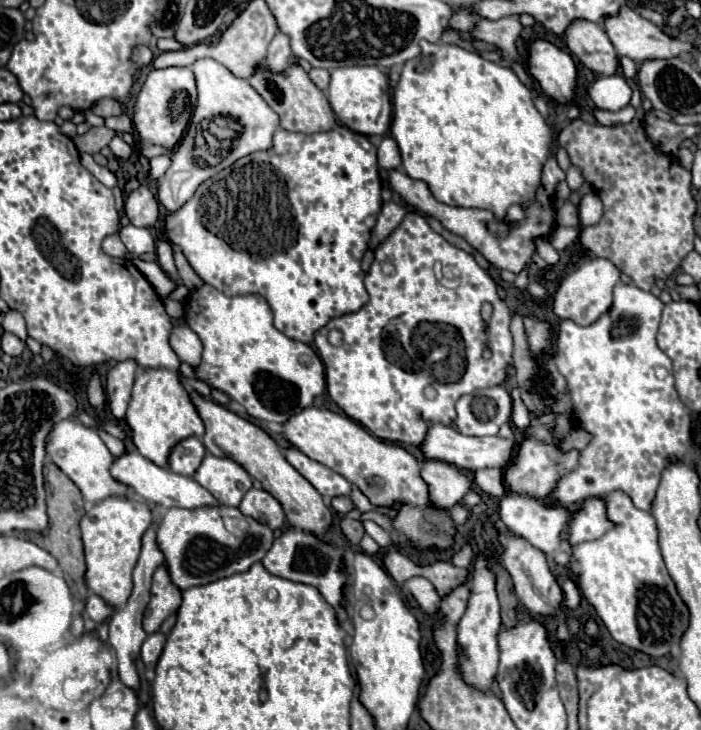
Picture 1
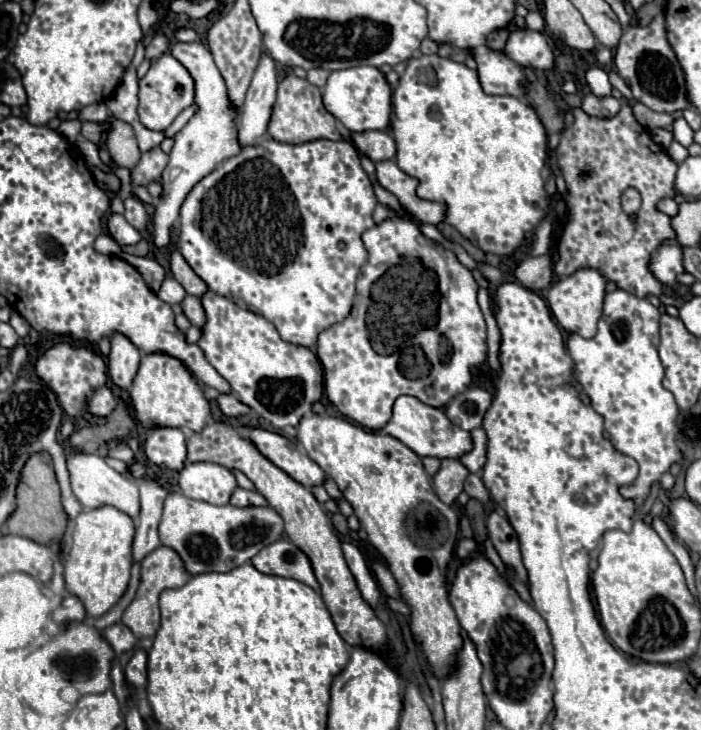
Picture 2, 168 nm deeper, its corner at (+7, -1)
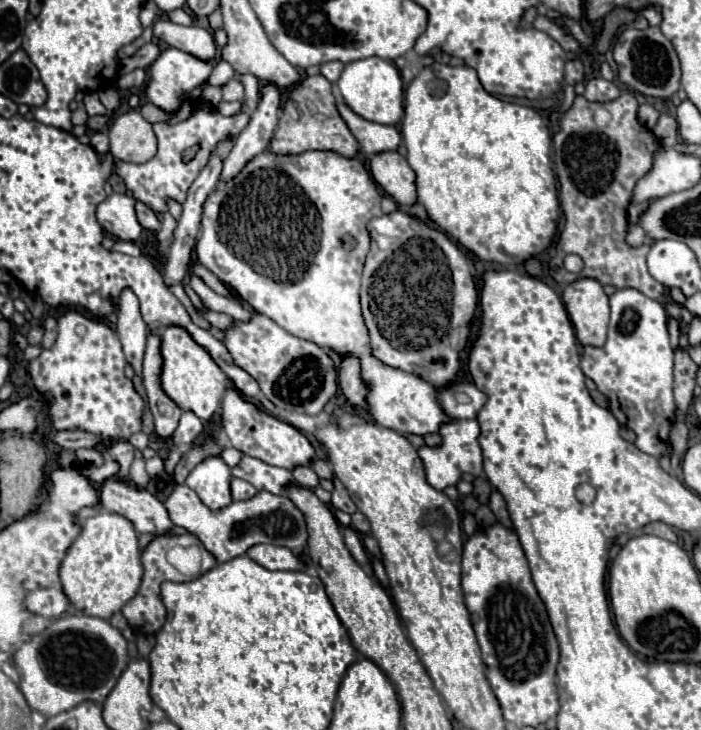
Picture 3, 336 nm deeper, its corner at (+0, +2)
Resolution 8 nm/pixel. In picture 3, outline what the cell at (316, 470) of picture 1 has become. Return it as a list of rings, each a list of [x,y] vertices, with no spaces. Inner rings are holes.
[[[227,388],[223,400],[221,400],[221,422],[223,428],[231,440],[231,444],[253,458],[259,458],[267,464],[281,466],[291,470],[297,464],[311,464],[315,450],[309,444],[309,440],[291,424],[277,420],[275,416],[267,414],[265,410],[257,408],[253,402],[247,402],[237,388]]]

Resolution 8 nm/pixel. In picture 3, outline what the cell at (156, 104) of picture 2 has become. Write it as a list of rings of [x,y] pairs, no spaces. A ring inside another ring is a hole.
[[[165,48],[159,54],[159,58],[151,64],[151,82],[147,86],[147,100],[167,112],[175,112],[181,106],[181,98],[185,96],[185,92],[191,92],[193,88],[201,86],[209,78],[213,66],[215,62],[211,60],[201,60],[177,48]]]

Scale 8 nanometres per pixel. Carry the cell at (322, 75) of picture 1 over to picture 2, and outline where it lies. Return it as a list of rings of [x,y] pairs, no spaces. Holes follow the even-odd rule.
[[[310,69],[306,79],[308,79],[312,85],[316,85],[318,89],[322,89],[322,87],[326,85],[326,79],[328,79],[328,71],[326,71],[326,69]]]

